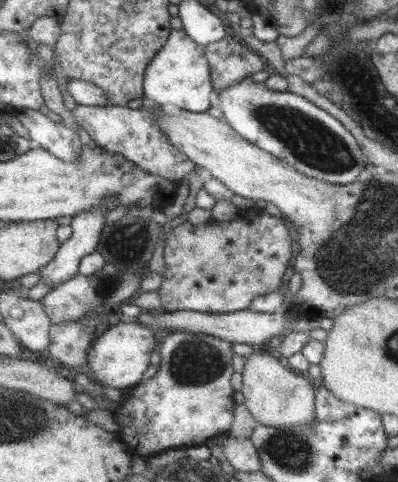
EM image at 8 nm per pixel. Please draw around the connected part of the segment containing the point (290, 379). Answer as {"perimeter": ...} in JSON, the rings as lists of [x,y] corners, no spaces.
{"perimeter":[[[257,347],[245,357],[241,392],[245,396],[246,408],[259,424],[278,428],[311,425],[315,419],[316,383],[293,371],[269,349]]]}

